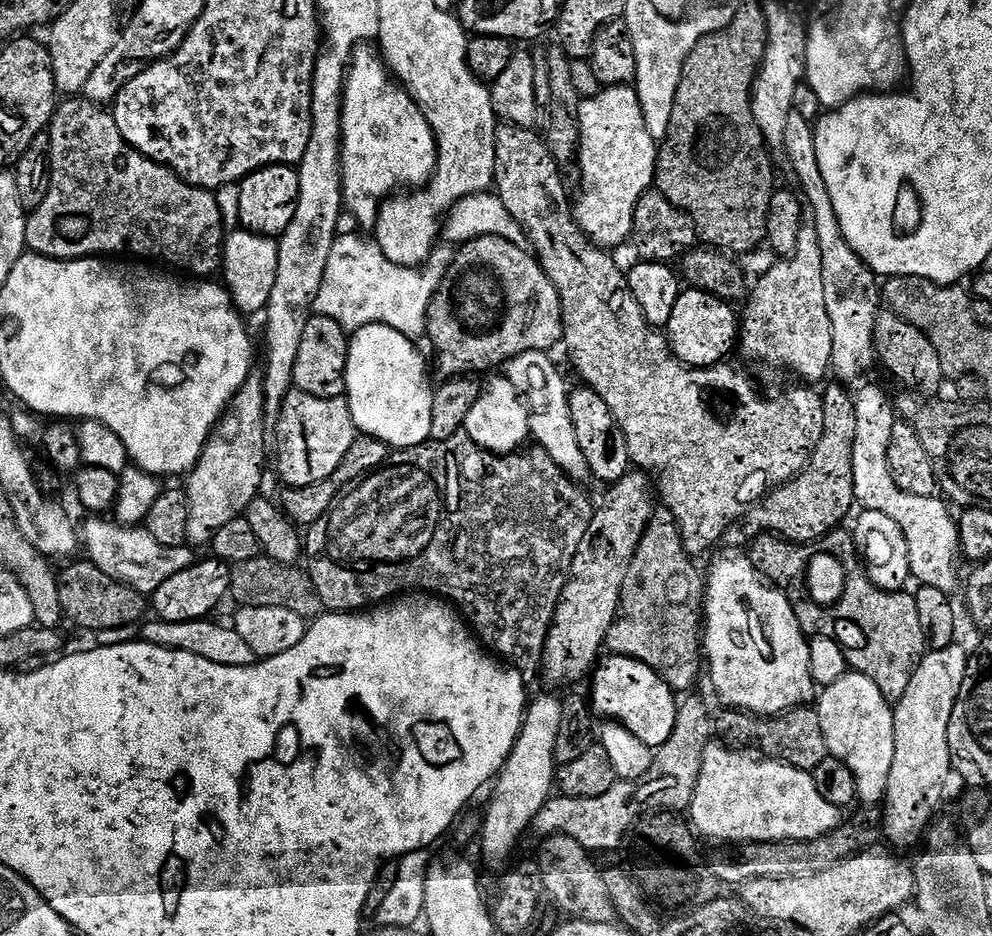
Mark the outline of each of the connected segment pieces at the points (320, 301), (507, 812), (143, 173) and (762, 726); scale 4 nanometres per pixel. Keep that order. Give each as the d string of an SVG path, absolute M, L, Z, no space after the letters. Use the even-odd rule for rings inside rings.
M346 232L337 235L327 258L322 284L315 296L313 313L334 318L349 334L362 326L384 324L403 336L423 339L427 335L429 304L444 283L447 265L443 265L438 258L433 259L427 265L426 275L422 270L398 266L382 254L379 244L368 240Z
M540 696L529 703L524 713L524 725L520 727L520 737L494 781L488 813L482 816L478 845L484 851L486 863L500 864L515 850L520 835L533 827L533 820L553 795L558 780L560 729L564 721L564 705L559 699Z
M83 98L65 99L54 112L51 125L46 133L49 136L51 180L45 201L28 216L28 225L26 226L26 248L28 252L36 252L39 256L49 256L52 260L82 260L92 257L108 258L111 257L111 252L125 252L128 255L125 257L128 258L139 258L144 262L161 260L164 264L173 264L176 268L185 268L188 271L185 273L191 274L196 278L208 278L211 277L208 276L211 272L219 273L221 271L226 229L224 219L220 213L220 207L216 201L215 191L207 188L196 188L192 184L185 182L171 168L154 162L150 158L143 156L141 152L133 150L126 142L126 138L122 138L122 134L116 125L115 115L107 107L93 104L91 100Z
M812 706L793 708L791 712L782 712L775 718L754 716L751 712L739 710L724 710L721 716L715 717L714 732L721 741L731 742L736 746L740 746L744 736L756 736L756 744L764 748L763 755L767 759L780 760L783 764L789 764L803 772L815 773L816 768L829 759L820 715Z

